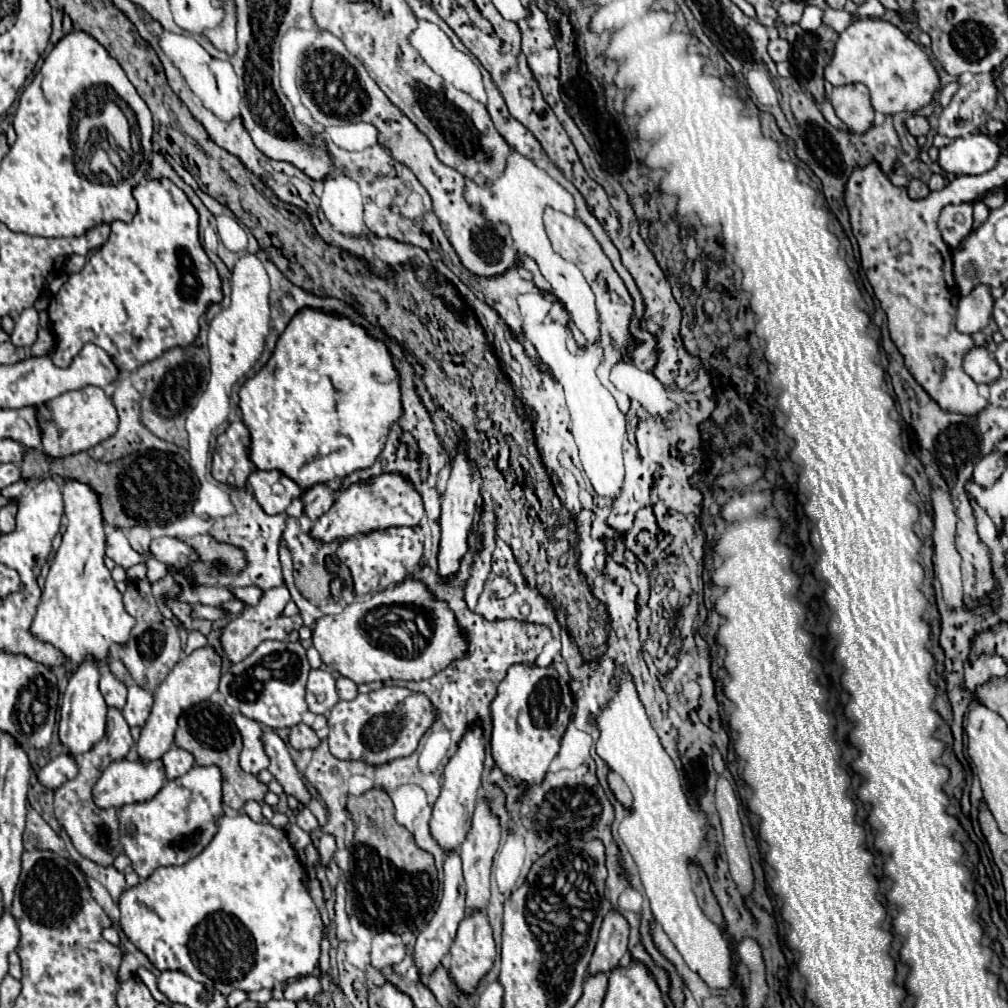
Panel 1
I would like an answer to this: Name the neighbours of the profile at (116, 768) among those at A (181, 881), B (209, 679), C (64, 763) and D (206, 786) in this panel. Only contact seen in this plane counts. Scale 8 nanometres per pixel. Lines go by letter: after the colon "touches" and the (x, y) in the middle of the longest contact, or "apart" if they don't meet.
A: apart
B: touches (148, 760)
C: apart
D: touches (147, 799)

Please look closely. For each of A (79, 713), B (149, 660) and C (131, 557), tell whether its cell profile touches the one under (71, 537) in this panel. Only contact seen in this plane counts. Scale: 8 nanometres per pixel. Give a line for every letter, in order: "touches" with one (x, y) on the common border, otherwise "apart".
A: touches (85, 658)
B: touches (131, 627)
C: touches (106, 543)

